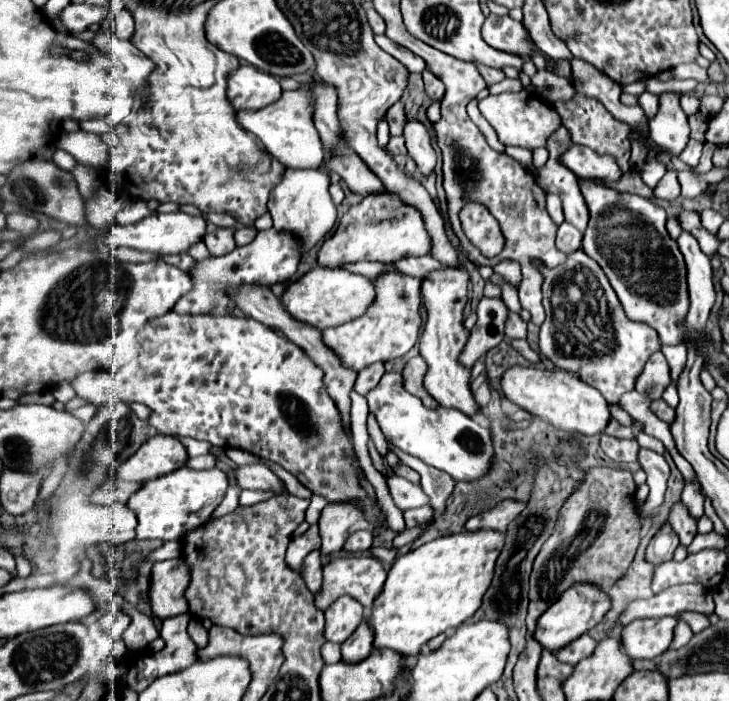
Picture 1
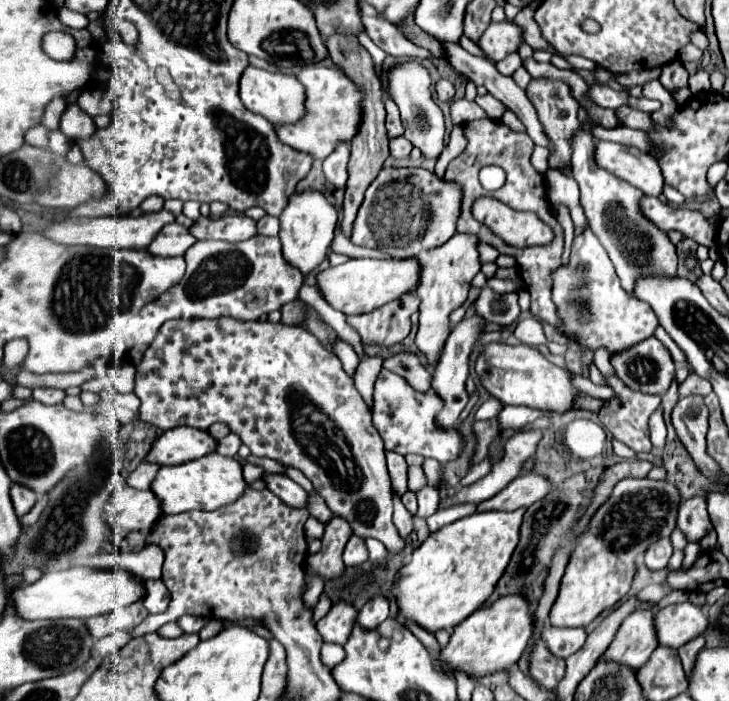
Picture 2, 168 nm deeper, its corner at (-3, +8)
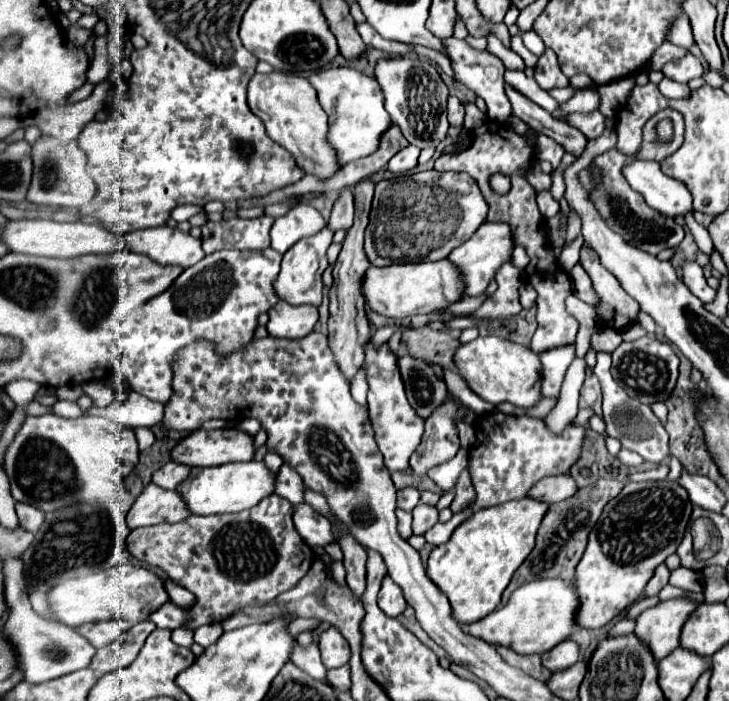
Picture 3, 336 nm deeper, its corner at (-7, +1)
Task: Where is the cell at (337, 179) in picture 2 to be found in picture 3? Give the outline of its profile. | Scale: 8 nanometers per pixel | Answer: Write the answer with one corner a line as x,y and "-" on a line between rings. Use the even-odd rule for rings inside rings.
349,187
341,189
339,199
333,205
331,219
329,219
329,229
349,229
353,225
353,193

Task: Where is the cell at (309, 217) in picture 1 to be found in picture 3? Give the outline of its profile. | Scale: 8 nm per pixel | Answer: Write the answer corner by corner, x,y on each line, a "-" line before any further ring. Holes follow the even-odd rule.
323,227
319,233
305,237
301,241
297,241
285,255
281,261
281,273
277,277
275,289
281,295
283,301
291,303
291,305
313,305
319,307
321,305
321,293
323,293
323,283
321,283
321,273
327,269
327,249
333,243
333,231
329,227

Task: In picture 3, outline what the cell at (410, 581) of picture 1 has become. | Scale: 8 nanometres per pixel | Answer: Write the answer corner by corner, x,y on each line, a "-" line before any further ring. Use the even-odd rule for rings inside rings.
525,497
499,507
479,509
453,531
447,543
431,551
427,575
451,599
451,615
457,623
475,623
499,605
501,593
535,545
535,533
547,507

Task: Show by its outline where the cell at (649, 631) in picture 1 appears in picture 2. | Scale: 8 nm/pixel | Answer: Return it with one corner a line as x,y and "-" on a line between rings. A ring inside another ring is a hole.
689,600
673,604
657,612
655,628
659,644
681,648
681,644
687,644
705,632
707,612
703,606
697,606

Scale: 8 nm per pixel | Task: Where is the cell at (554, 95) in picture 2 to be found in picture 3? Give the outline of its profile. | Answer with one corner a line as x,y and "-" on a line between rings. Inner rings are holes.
545,51
539,57
539,63
535,67
535,81
539,83
541,89
549,91
555,87
567,87
569,79
563,75
563,71
557,67
557,57
553,55
553,51

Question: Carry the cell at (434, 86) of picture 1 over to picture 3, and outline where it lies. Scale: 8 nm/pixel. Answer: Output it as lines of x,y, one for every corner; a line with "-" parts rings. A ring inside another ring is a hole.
449,96
447,103
447,118
449,125
459,127
464,122
465,109
463,103
455,96

